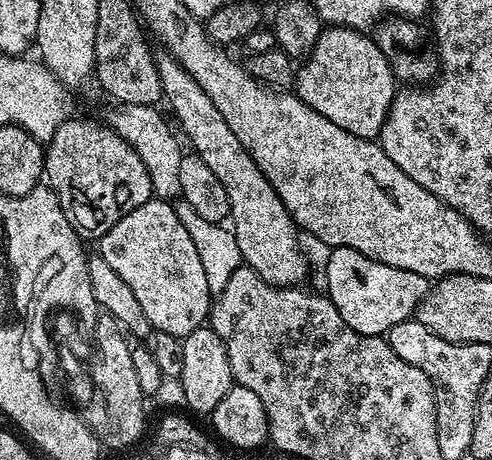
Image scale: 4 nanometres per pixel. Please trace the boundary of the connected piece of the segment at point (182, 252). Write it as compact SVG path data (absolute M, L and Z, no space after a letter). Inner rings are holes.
M152 197L144 205L132 209L132 213L120 217L120 221L116 221L116 225L112 225L112 229L102 236L100 254L108 265L112 265L112 269L116 269L116 273L120 273L120 278L132 288L132 293L136 293L144 309L144 317L148 317L155 332L185 337L207 322L212 294L204 275L203 262L196 253L196 245L192 243L183 222L176 217L172 202L158 198Z

